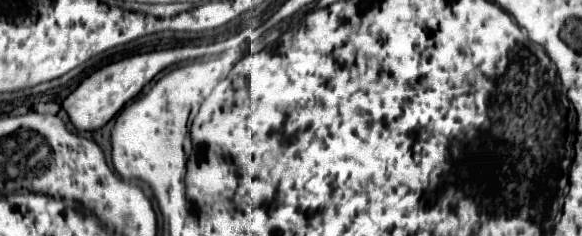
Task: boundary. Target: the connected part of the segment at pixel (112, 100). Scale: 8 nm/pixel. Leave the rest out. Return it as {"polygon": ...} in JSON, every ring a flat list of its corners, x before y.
{"polygon":[[211,44,211,46,183,46,183,48,173,48,173,50,159,50,159,52,149,52,149,54,139,54,139,56,129,56,125,60,113,62,101,70,97,70,95,74,91,74,89,78,85,78,77,90,73,90,69,94,69,98,65,98,63,108,67,110,71,122,75,128,79,130,97,130,101,126,105,126,109,120,113,120,119,110,131,100,135,98,143,86,153,80,155,74,159,74,163,68,183,62,183,60,195,60,195,58,203,58,203,56,211,56,219,52,221,44]]}

